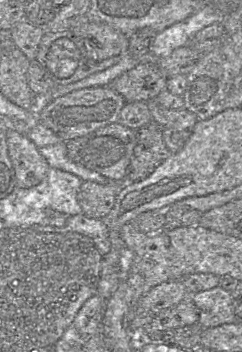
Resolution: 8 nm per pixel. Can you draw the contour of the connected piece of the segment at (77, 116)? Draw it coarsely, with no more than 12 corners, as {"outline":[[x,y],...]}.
{"outline":[[111,86],[40,107],[41,124],[66,142],[117,122],[126,103]]}

